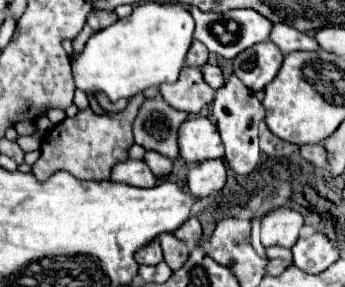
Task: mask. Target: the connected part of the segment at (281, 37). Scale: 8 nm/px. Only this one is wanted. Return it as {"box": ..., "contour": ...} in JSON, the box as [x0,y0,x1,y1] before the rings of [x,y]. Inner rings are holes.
{"box":[270,23,320,55],"contour":[[[276,23],[272,33],[270,33],[272,43],[276,43],[280,47],[280,51],[284,55],[292,53],[292,51],[318,51],[320,45],[318,41],[308,35],[308,33],[300,33],[298,29],[286,25],[286,23]]]}

